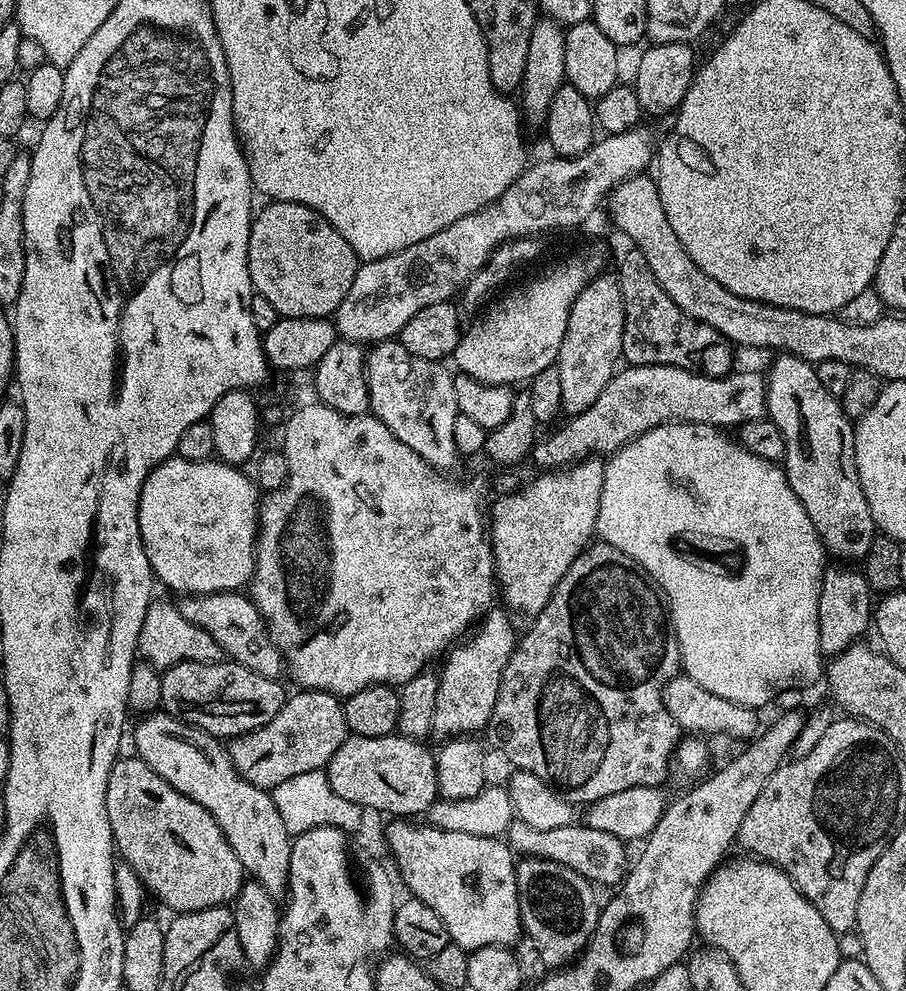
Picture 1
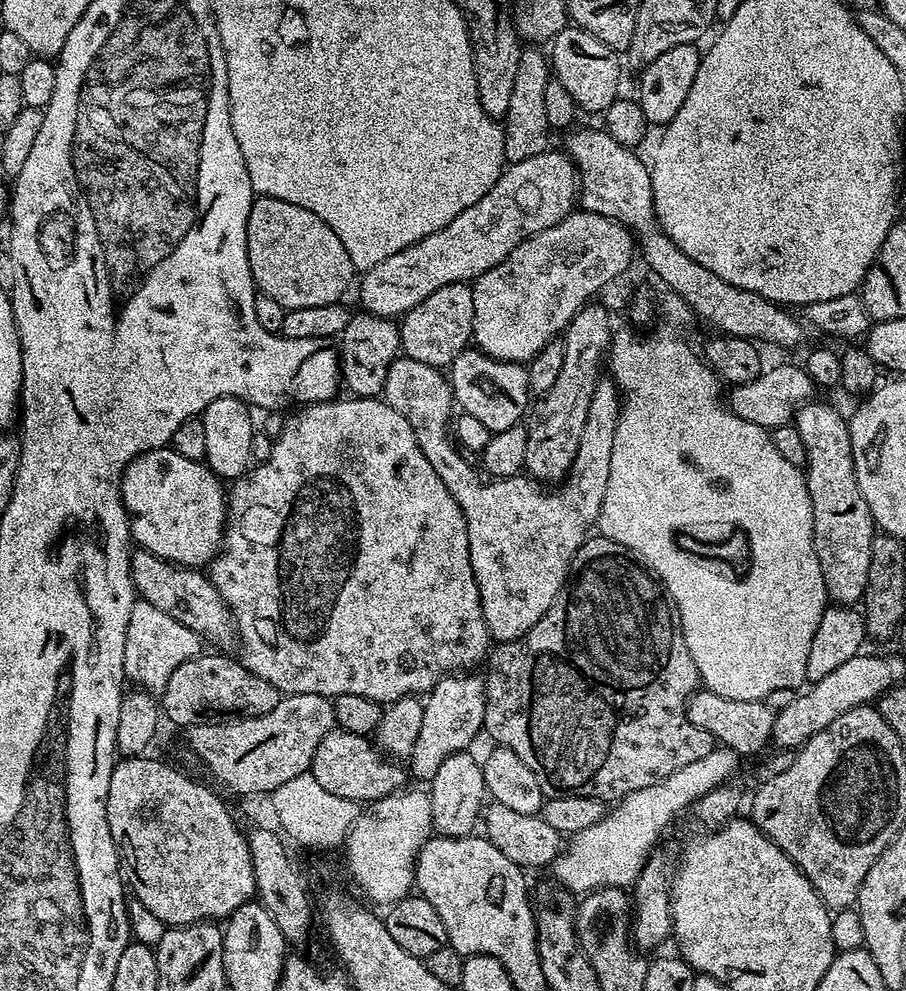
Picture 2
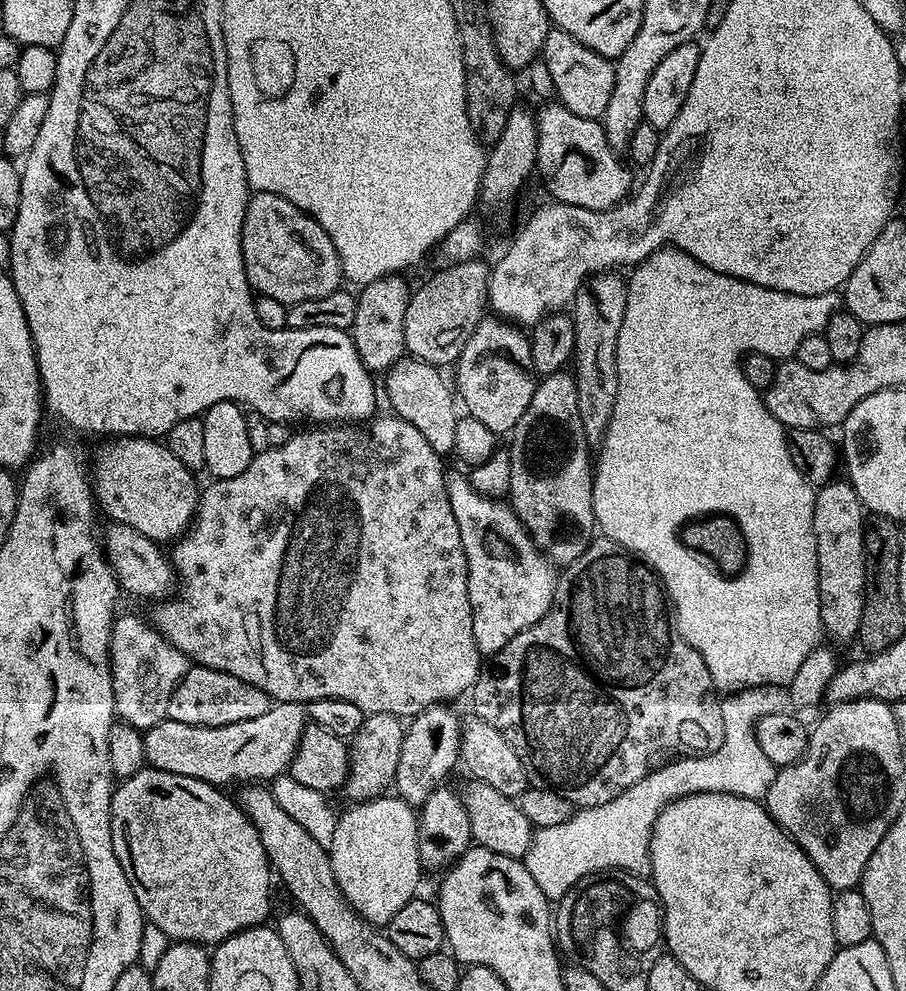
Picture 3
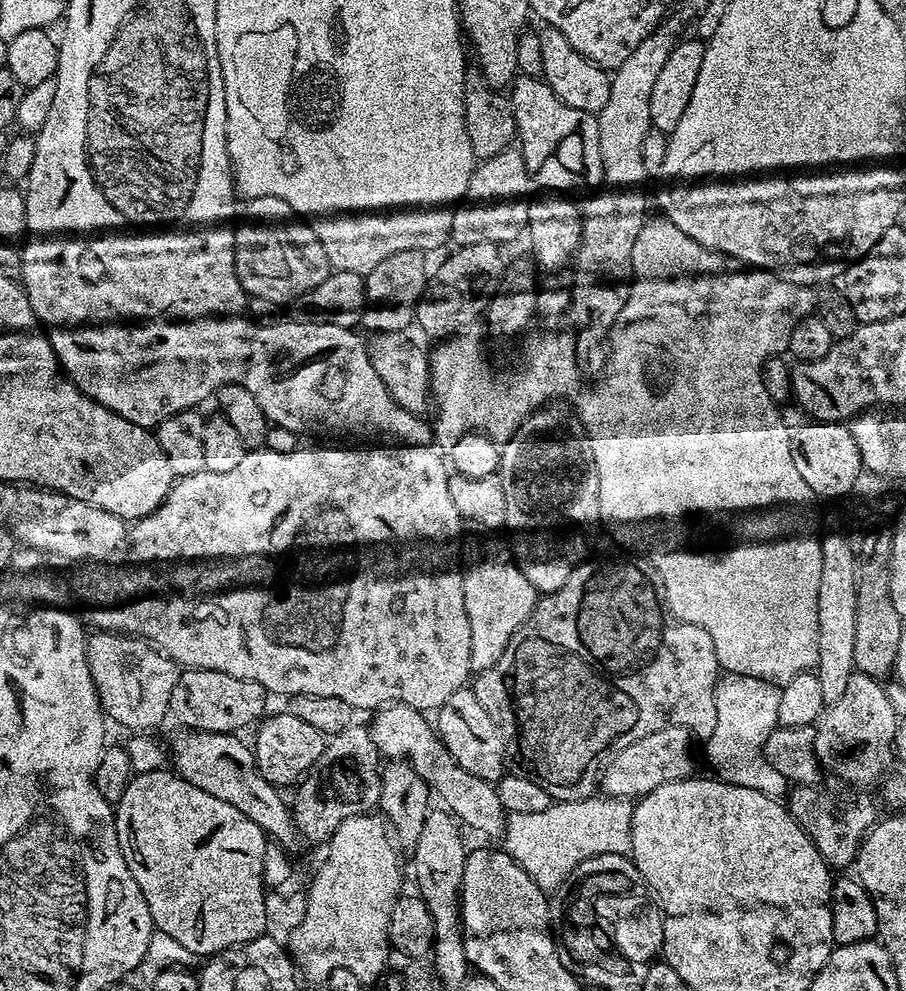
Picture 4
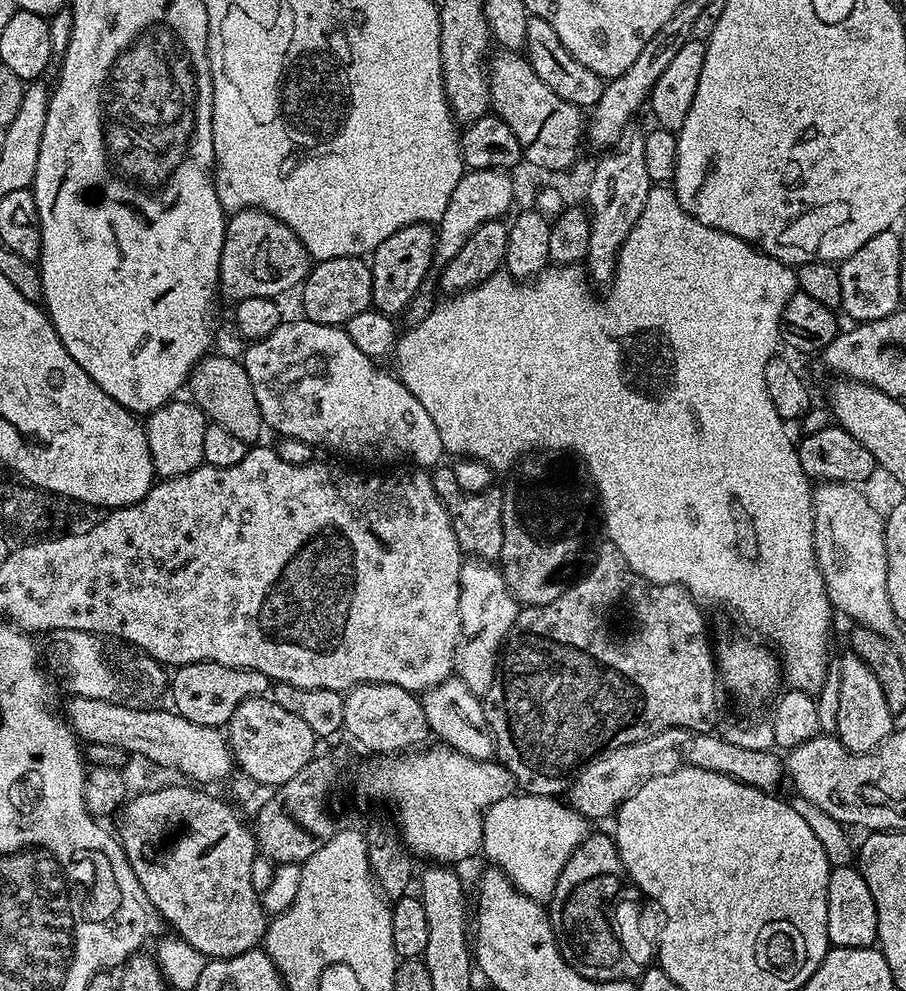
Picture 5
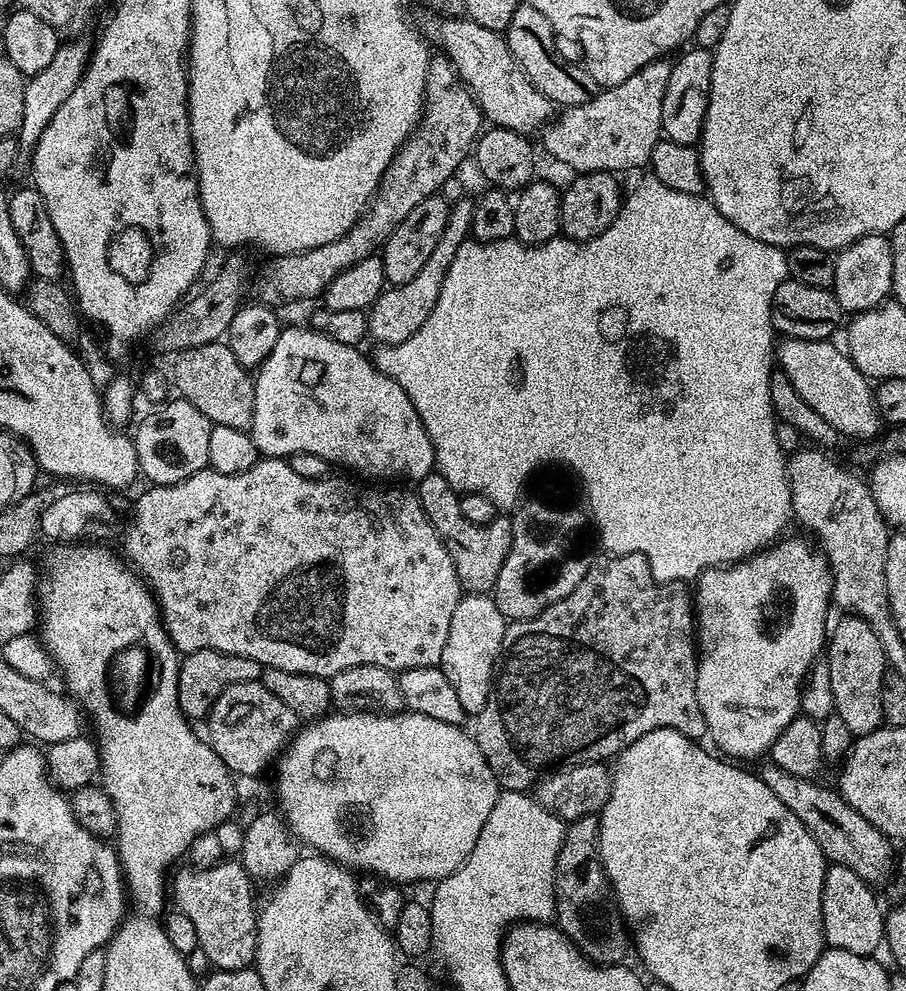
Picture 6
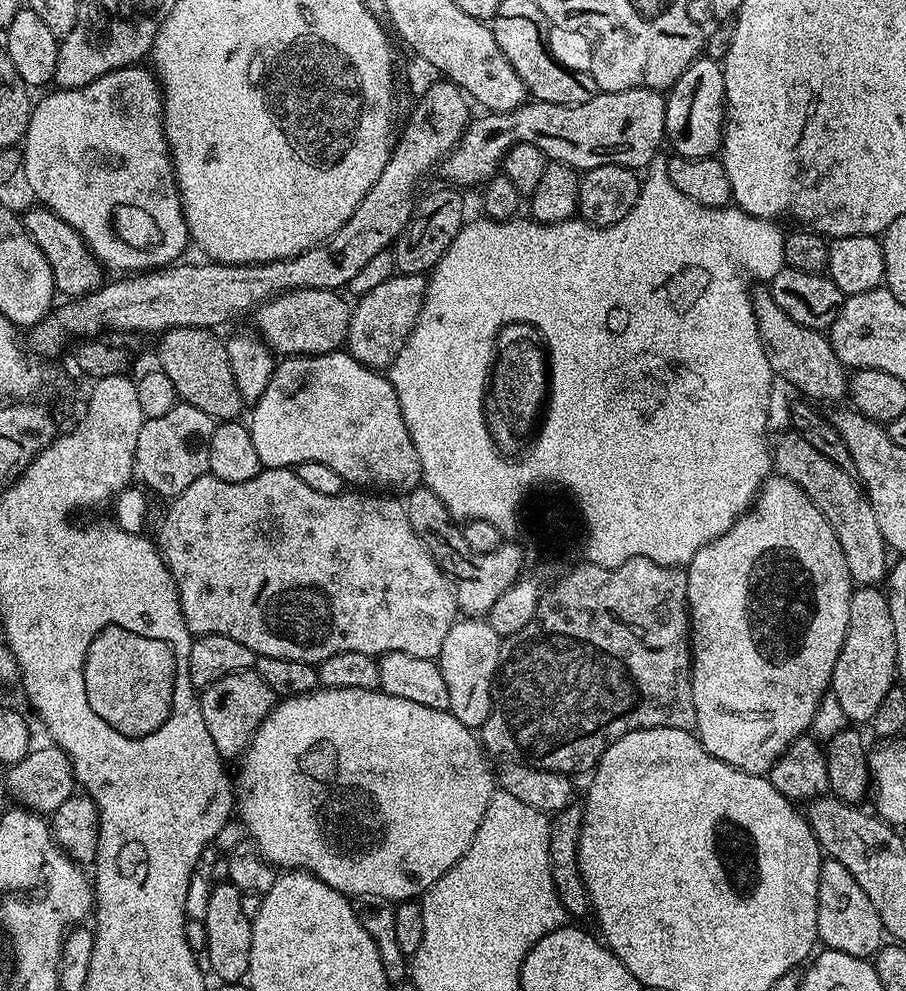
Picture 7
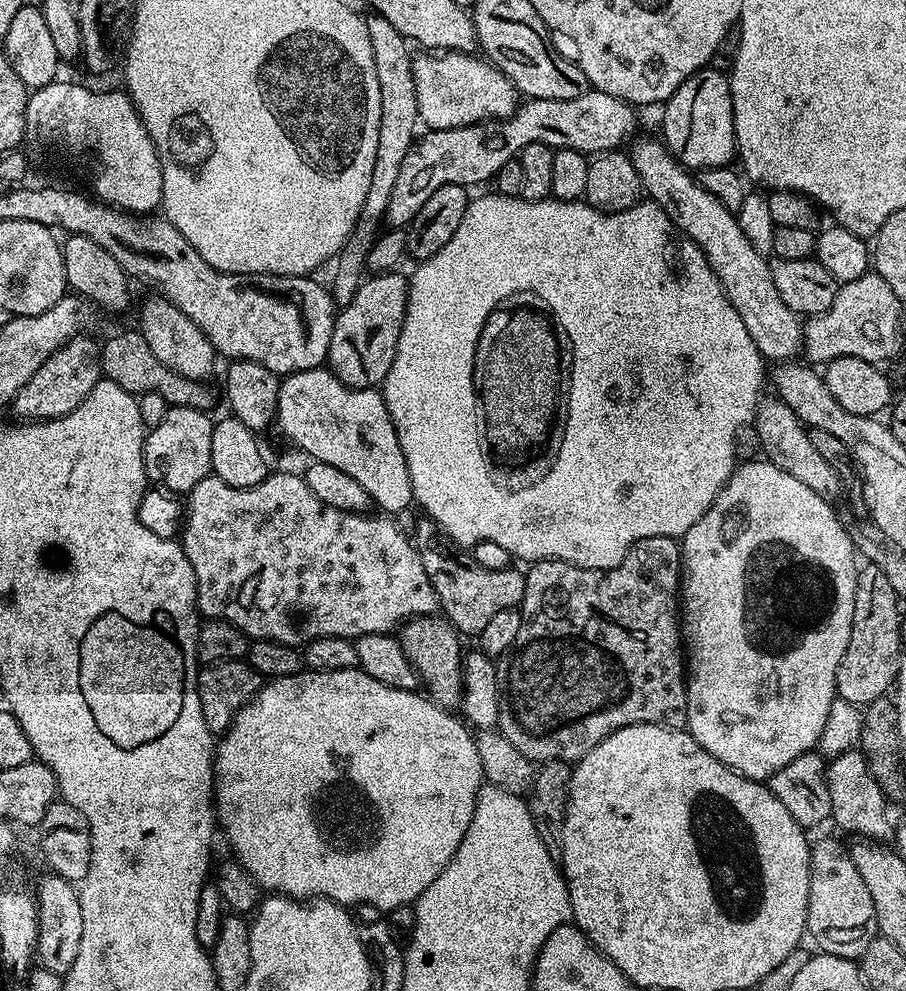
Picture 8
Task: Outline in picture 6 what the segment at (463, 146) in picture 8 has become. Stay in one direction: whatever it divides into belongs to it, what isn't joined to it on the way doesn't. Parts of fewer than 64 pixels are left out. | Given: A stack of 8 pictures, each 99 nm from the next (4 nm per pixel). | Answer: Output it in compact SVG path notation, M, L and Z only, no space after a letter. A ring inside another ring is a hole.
M661 58L630 74L626 82L597 91L595 98L590 102L567 107L563 111L565 113L546 124L541 133L540 138L547 152L578 174L605 171L620 174L622 170L632 170L642 165L645 167L651 161L653 148L662 136L662 98L666 98L666 86L670 82L671 73L672 64L667 59Z

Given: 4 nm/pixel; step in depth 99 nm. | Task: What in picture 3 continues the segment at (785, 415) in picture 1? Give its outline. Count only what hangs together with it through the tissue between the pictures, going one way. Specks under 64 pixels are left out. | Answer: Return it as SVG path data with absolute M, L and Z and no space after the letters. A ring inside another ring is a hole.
M833 478L819 485L814 502L814 542L818 554L820 627L823 635L848 644L860 635L864 587L868 581L868 554L864 543L866 509L849 481Z

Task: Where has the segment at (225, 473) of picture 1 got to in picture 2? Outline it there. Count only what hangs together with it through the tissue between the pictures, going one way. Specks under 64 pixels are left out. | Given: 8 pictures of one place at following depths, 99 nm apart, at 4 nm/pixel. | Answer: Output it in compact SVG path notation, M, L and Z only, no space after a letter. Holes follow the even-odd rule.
M170 446L155 448L143 452L128 463L128 469L120 480L120 493L130 517L132 539L143 551L182 568L200 570L211 565L222 547L228 506L225 485L219 476L209 470L207 464L182 458L182 454L178 454Z

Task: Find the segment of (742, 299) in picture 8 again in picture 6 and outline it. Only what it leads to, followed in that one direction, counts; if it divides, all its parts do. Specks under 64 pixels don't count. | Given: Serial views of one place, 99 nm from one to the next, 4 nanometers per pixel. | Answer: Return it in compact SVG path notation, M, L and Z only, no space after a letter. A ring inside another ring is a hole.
M784 338L779 341L774 356L778 361L779 371L784 372L786 378L790 378L794 390L798 390L798 394L802 394L806 398L808 405L814 410L818 410L818 414L822 414L822 418L826 418L826 422L830 422L830 426L834 426L834 430L838 430L841 437L853 436L856 442L868 442L864 440L878 435L880 428L882 429L882 417L879 408L876 407L873 385L870 383L869 377L863 376L856 369L852 357L848 355L847 351L843 347L835 348L832 343L831 339L794 340Z

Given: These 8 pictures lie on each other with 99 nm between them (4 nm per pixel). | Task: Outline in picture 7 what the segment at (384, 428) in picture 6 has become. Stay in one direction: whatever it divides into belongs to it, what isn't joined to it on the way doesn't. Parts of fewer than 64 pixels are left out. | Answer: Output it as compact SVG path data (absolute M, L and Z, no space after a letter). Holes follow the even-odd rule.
M347 351L281 359L254 411L256 417L250 420L250 427L264 468L295 469L302 462L322 462L322 466L335 470L345 485L360 490L383 490L388 494L407 494L421 483L418 450L414 450L410 430L406 430L402 406L391 379L358 362Z

